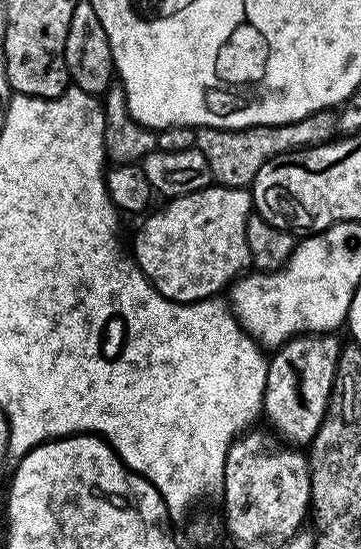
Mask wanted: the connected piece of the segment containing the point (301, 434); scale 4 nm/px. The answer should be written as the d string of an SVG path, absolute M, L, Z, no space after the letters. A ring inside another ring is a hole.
M333 332L299 335L273 350L269 358L262 412L269 428L278 432L287 446L309 446L316 431L320 431L332 395L338 356L344 348L343 342L334 337L337 336Z

